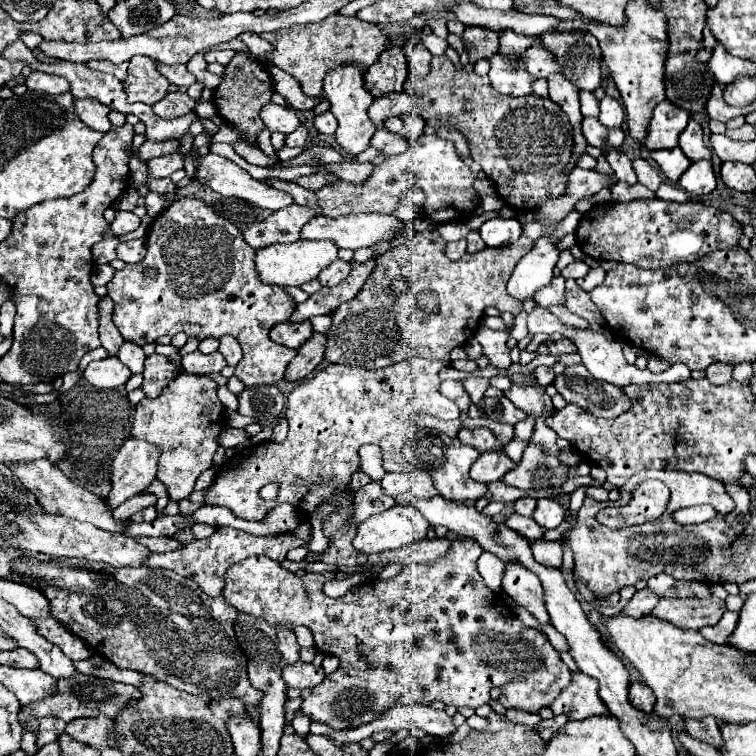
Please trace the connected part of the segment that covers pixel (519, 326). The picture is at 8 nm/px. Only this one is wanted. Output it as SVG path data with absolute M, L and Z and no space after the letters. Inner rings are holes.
M522 312L522 314L516 318L516 326L514 326L510 338L514 338L514 340L522 340L522 338L528 334L528 330L526 330L526 316L528 316L528 314Z

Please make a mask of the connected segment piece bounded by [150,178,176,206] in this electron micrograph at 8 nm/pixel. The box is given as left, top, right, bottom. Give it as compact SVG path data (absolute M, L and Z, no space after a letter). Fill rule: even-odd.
M170 178L150 180L150 190L160 192L160 194L168 194L168 198L166 198L166 204L164 204L164 206L168 206L168 204L176 198L176 186L174 186L174 182L172 182Z

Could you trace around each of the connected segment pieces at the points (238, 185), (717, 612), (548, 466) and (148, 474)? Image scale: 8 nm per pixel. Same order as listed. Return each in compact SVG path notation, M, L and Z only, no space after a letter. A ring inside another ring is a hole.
M216 154L198 156L196 164L198 164L196 174L198 180L208 188L212 188L214 192L218 192L220 196L242 198L268 210L280 210L294 202L290 194L270 188L260 180L254 180L246 170L242 170L238 164L234 164L224 156Z
M710 596L706 600L660 600L654 608L654 616L668 620L678 628L700 630L704 626L714 626L726 612L724 600Z
M542 414L542 418L536 420L536 430L534 430L534 434L530 438L528 448L524 450L524 456L522 456L520 464L502 478L502 482L506 482L508 486L516 486L516 488L520 488L524 492L534 492L534 490L562 490L562 486L564 486L564 482L568 478L590 475L591 466L590 464L586 464L584 460L580 460L576 466L568 466L568 464L560 462L560 458L558 458L560 448L556 446L556 438L558 436L556 436L556 432L552 428L546 426L545 422L549 416L549 414Z
M130 438L122 444L112 462L112 492L106 498L110 508L144 492L156 480L158 456L158 446L138 438Z

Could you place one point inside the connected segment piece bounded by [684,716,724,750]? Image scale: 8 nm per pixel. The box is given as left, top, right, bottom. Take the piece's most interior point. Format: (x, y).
(706, 730)

